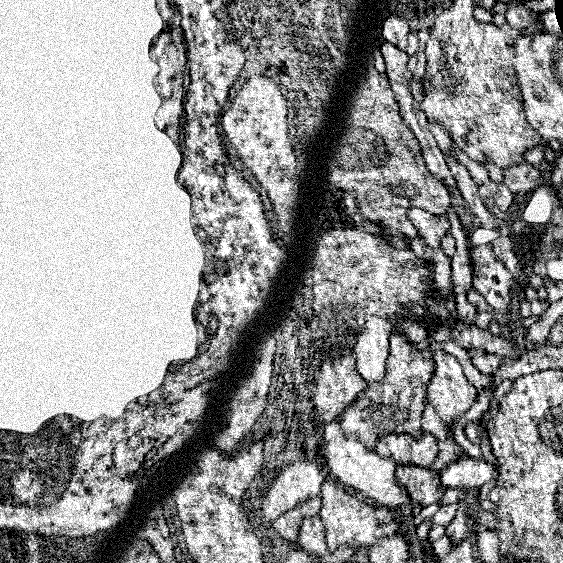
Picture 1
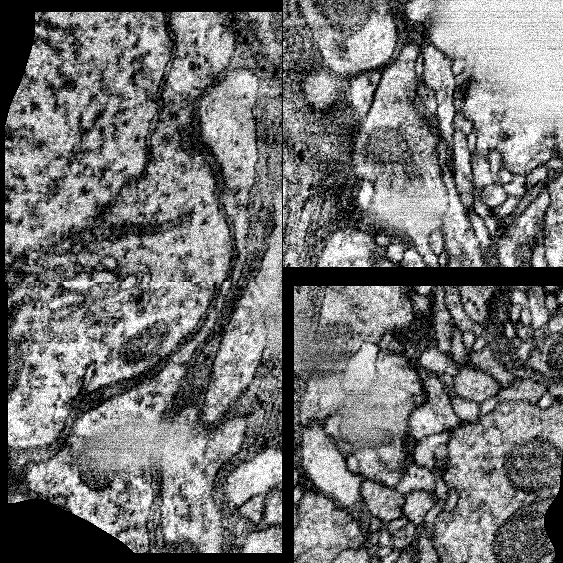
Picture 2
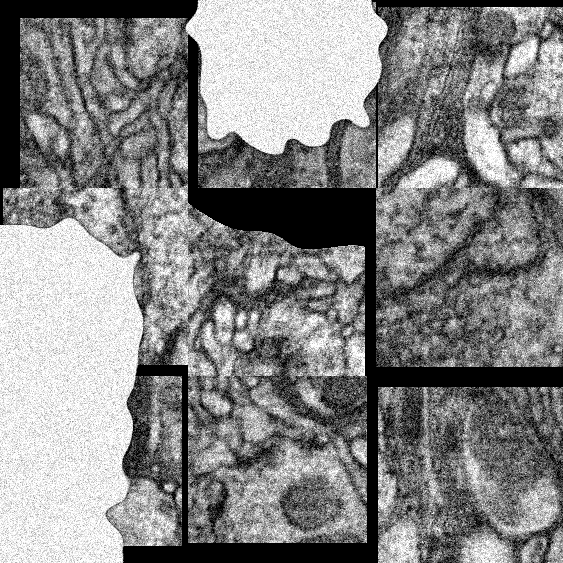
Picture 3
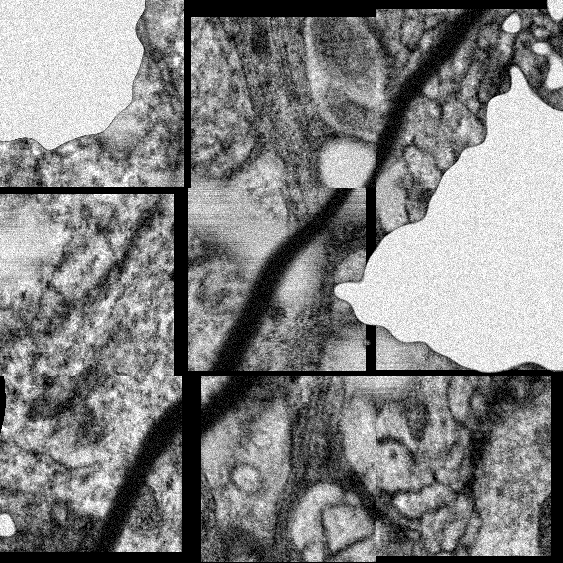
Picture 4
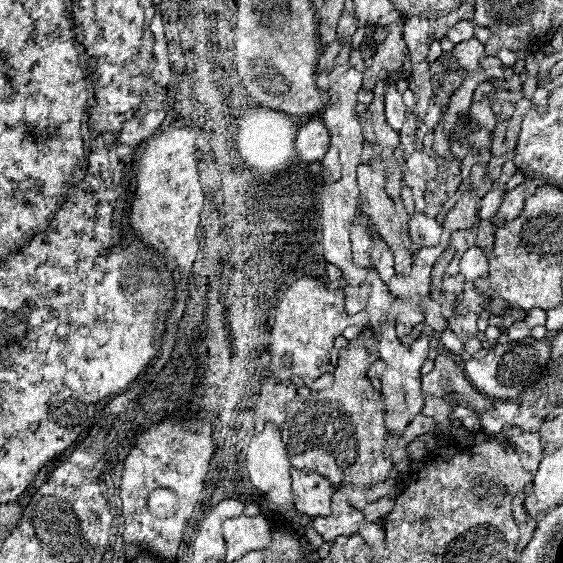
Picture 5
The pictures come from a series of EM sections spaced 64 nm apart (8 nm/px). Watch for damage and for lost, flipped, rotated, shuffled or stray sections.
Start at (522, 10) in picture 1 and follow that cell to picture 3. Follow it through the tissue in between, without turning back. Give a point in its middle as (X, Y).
(346, 301)

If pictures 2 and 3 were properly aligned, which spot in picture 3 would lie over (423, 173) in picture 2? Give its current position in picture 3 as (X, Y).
(47, 79)

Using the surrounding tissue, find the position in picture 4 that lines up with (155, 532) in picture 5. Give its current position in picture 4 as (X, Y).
(247, 509)

